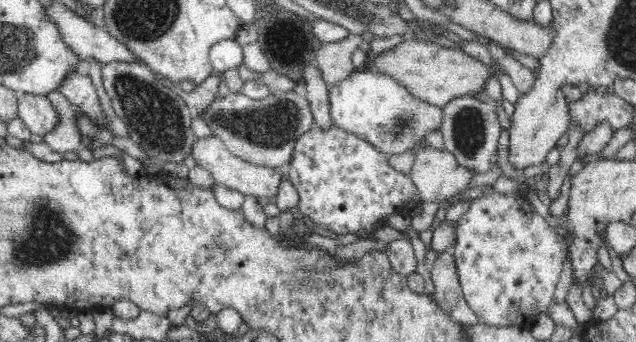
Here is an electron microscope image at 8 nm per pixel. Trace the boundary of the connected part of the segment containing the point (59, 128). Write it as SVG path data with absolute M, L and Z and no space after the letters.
M59 90L49 91L46 94L59 115L59 121L51 132L39 137L48 144L55 152L77 152L81 146L80 130L76 128L75 115L77 109L67 100L67 97Z

